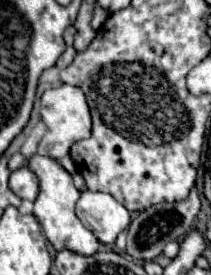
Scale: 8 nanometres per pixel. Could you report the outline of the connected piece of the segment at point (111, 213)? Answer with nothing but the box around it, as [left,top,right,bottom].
[76,191,130,245]

